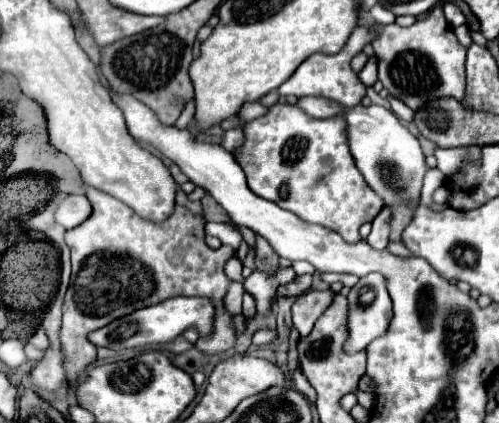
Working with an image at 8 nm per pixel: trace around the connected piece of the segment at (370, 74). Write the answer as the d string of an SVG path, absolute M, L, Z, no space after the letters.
M370 58L368 64L364 66L364 70L362 70L358 76L360 76L360 80L362 80L366 86L374 86L374 82L378 80L378 76L376 76L376 60Z

